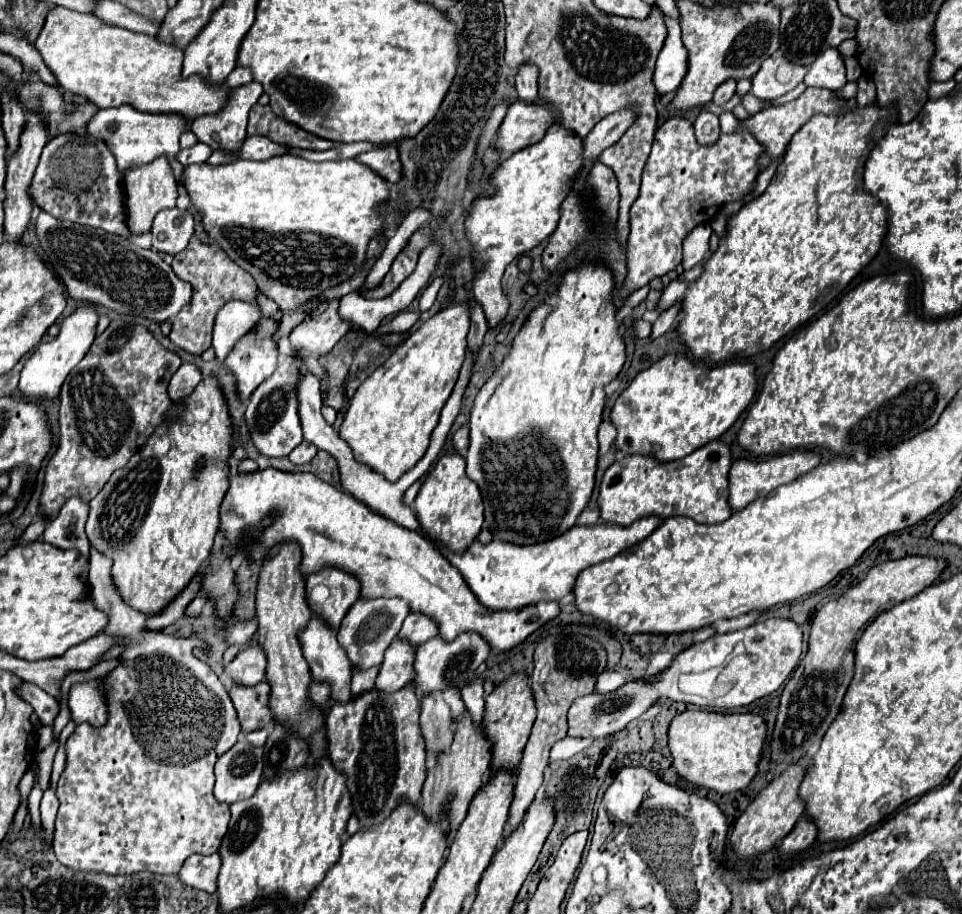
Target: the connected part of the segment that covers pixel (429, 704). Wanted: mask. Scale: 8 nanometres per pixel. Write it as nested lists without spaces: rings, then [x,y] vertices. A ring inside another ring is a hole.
[[[442,693],[424,697],[420,705],[420,729],[428,755],[446,753],[454,739],[454,719],[450,707],[444,703]]]

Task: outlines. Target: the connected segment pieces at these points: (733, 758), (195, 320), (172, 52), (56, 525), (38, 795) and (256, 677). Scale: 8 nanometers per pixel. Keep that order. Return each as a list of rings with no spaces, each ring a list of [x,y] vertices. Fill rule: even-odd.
[[[684,711],[678,713],[668,727],[668,749],[678,775],[692,785],[718,793],[740,791],[752,781],[764,739],[766,723],[754,713]]]
[[[192,241],[192,245],[188,245],[188,249],[184,249],[184,253],[174,255],[172,269],[182,281],[188,281],[194,287],[194,295],[192,295],[192,305],[188,305],[188,309],[182,309],[180,317],[176,317],[176,321],[172,321],[172,331],[170,331],[168,339],[178,349],[184,349],[192,355],[202,355],[206,349],[212,347],[214,319],[228,301],[240,299],[240,301],[258,305],[258,299],[256,299],[258,287],[256,287],[252,275],[248,271],[240,269],[234,261],[230,261],[228,255],[214,243],[208,245],[202,241]]]
[[[54,7],[46,15],[46,23],[34,43],[38,53],[42,55],[46,67],[56,77],[58,85],[66,93],[82,95],[88,101],[92,101],[98,107],[120,107],[120,105],[134,105],[140,111],[146,113],[180,113],[186,119],[196,119],[206,113],[216,113],[226,103],[228,91],[224,87],[210,85],[198,75],[192,75],[188,79],[180,77],[182,71],[182,51],[174,45],[160,43],[158,39],[146,35],[146,33],[134,33],[122,27],[112,27],[100,21],[98,17],[90,13],[78,13],[64,7]]]
[[[78,497],[68,499],[68,503],[60,509],[58,517],[48,523],[44,531],[44,541],[48,533],[48,541],[60,549],[78,549],[84,557],[90,557],[90,541],[84,533],[84,523],[88,519],[88,505]]]
[[[38,781],[28,797],[28,815],[30,815],[30,823],[32,827],[40,827],[40,799],[42,799],[42,791],[38,787]]]
[[[252,647],[252,649],[240,651],[236,659],[224,667],[222,677],[226,679],[226,687],[232,687],[232,685],[252,687],[264,681],[264,669],[266,669],[264,651],[260,647]]]

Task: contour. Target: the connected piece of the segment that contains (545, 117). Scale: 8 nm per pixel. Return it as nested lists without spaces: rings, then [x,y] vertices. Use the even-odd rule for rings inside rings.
[[[514,101],[496,133],[494,151],[502,157],[506,153],[512,155],[540,141],[552,123],[554,115],[546,105],[522,105],[522,101]]]

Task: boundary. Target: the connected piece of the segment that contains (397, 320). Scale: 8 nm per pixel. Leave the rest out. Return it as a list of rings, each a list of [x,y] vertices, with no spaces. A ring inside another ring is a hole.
[[[402,311],[402,313],[398,313],[390,323],[385,325],[380,325],[376,334],[385,334],[385,333],[404,333],[404,331],[408,331],[414,323],[416,323],[416,319],[418,319],[418,313],[412,313],[412,311]]]

